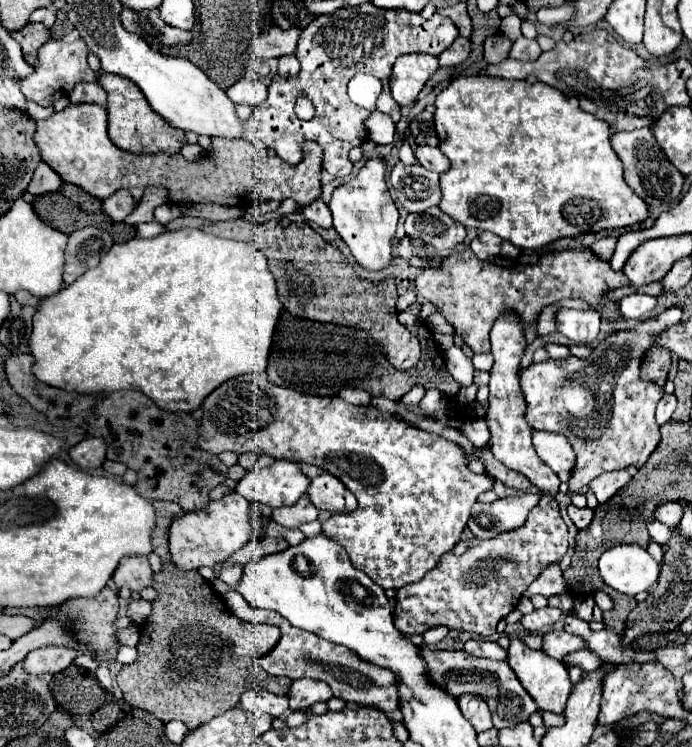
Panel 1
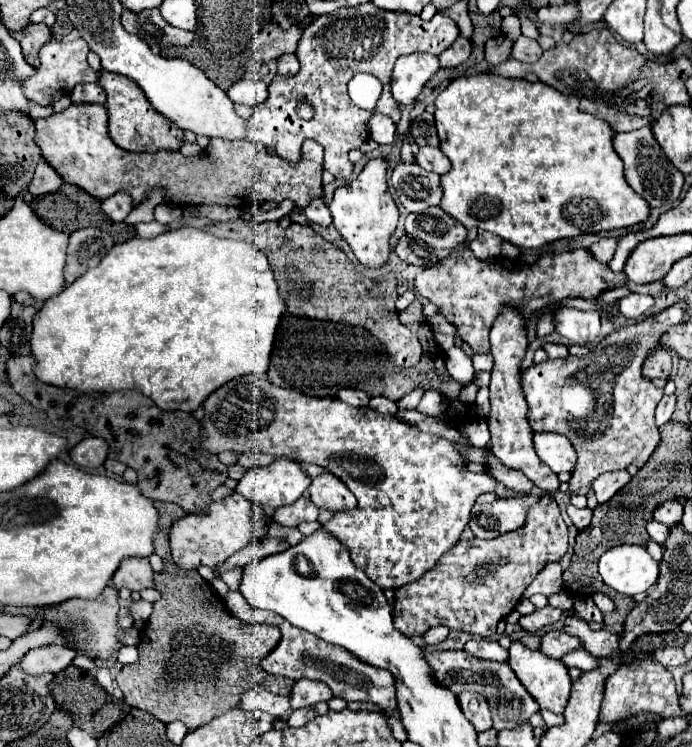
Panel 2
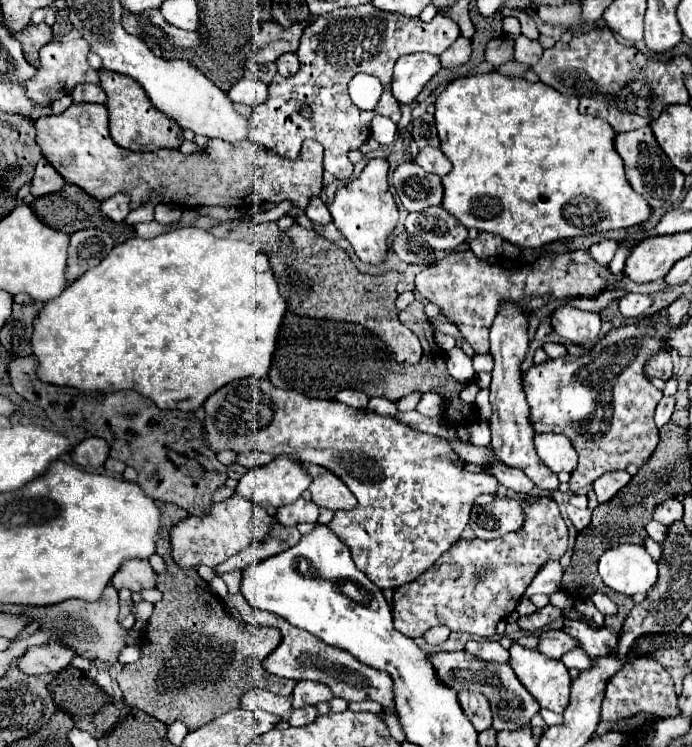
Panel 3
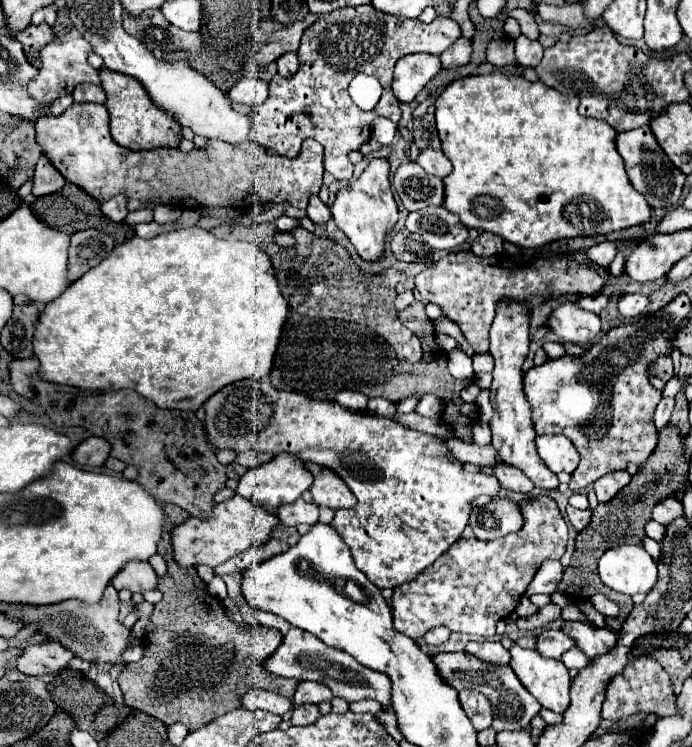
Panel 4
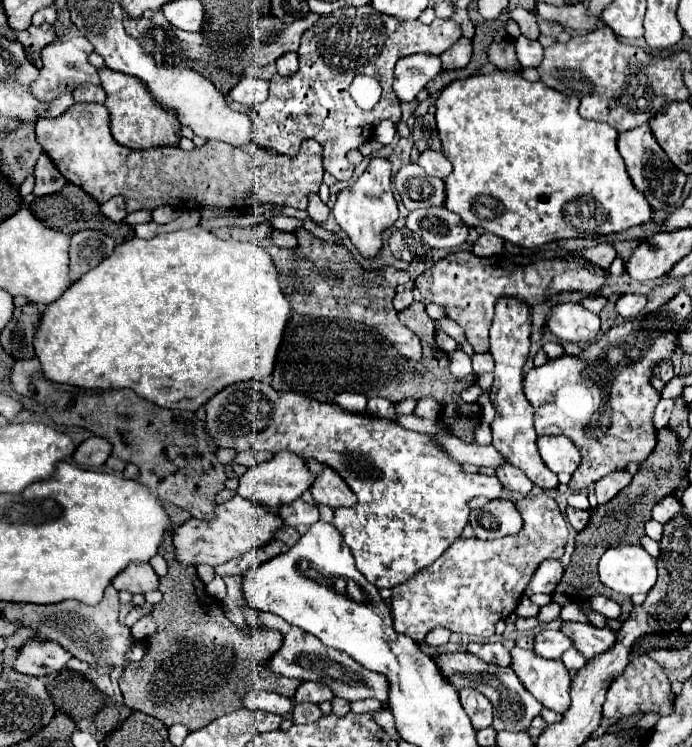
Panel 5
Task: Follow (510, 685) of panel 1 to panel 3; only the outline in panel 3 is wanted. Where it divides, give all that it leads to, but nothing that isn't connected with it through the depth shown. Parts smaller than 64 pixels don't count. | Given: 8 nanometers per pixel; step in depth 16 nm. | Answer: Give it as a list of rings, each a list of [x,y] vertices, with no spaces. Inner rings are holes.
[[[438,652],[428,656],[444,684],[452,686],[456,692],[460,690],[476,690],[482,692],[492,706],[494,714],[494,730],[516,730],[530,724],[530,718],[540,712],[540,704],[534,700],[534,696],[522,686],[522,682],[516,678],[514,670],[508,664],[488,664],[484,660],[478,660],[476,656],[468,652]]]

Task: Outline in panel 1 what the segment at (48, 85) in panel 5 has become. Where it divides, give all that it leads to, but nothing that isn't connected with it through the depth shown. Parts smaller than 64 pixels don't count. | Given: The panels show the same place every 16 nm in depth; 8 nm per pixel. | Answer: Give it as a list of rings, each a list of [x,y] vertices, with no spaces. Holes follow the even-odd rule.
[[[50,38],[48,44],[44,44],[38,52],[40,64],[36,66],[34,74],[20,82],[24,96],[40,106],[52,106],[62,96],[68,96],[68,92],[72,92],[72,88],[78,82],[96,82],[98,74],[88,66],[86,56],[88,56],[88,46],[82,38],[78,38],[74,42],[62,42],[62,40]]]

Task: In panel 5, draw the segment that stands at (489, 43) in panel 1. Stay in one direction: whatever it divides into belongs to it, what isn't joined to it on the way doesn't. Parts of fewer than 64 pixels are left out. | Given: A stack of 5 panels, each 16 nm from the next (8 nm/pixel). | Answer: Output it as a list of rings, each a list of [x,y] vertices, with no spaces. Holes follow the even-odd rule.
[[[504,40],[504,42],[494,42],[490,46],[488,52],[488,60],[498,68],[498,70],[512,70],[512,72],[520,72],[520,62],[516,58],[516,50],[514,50],[514,42],[512,40]]]

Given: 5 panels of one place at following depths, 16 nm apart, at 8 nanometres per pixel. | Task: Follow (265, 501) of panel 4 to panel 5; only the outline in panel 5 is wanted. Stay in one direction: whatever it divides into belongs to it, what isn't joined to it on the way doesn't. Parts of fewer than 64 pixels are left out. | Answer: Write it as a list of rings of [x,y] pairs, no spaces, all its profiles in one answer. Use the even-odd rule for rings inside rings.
[[[282,450],[278,454],[274,454],[270,460],[248,468],[246,474],[240,478],[240,486],[238,486],[238,494],[242,498],[252,500],[254,504],[262,506],[262,508],[278,508],[280,504],[290,504],[294,500],[298,500],[302,496],[302,492],[306,492],[312,486],[314,480],[314,472],[306,466],[306,460],[302,456],[294,456],[288,450]]]

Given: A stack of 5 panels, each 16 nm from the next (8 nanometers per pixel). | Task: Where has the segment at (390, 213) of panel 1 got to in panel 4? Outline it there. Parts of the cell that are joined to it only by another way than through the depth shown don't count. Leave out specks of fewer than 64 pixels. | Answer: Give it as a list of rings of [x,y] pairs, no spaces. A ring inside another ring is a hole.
[[[372,158],[362,176],[346,190],[336,194],[336,202],[330,208],[338,228],[350,238],[364,260],[374,262],[380,258],[384,250],[384,236],[394,228],[398,220],[398,206],[390,188],[390,162],[386,158]]]

